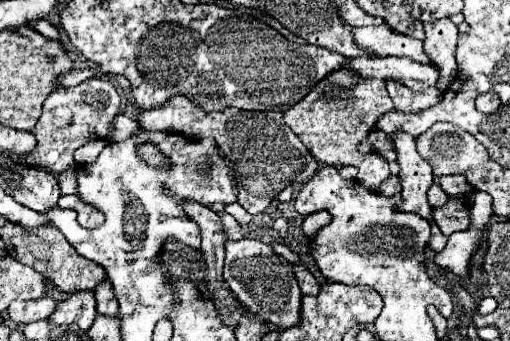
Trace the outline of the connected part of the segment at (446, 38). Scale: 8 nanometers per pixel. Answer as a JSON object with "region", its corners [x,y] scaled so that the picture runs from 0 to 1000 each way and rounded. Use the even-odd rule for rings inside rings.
{"region":[[[863,56],[851,67],[831,67],[831,150],[843,161],[847,191],[863,196],[859,261],[871,273],[894,226],[890,138],[898,114],[898,79],[882,56]]]}

